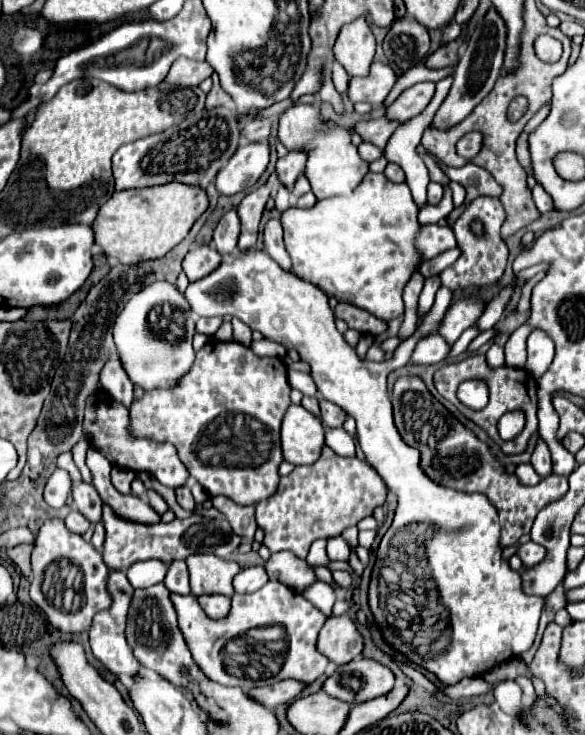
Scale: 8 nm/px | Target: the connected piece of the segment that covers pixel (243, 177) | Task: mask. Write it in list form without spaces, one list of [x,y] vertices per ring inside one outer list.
[[[269,140],[243,142],[217,174],[217,190],[225,196],[251,188],[269,164]]]

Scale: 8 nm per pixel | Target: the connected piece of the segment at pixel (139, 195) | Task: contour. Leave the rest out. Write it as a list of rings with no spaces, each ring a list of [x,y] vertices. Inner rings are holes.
[[[169,182],[163,186],[123,190],[115,192],[111,200],[101,206],[93,230],[97,232],[97,244],[109,258],[117,258],[123,264],[137,264],[141,260],[153,260],[165,256],[177,246],[197,218],[209,208],[209,198],[203,188]]]

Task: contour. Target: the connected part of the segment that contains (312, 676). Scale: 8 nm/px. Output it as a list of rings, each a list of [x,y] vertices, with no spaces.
[[[267,582],[261,590],[257,590],[253,594],[235,594],[233,604],[231,604],[231,614],[225,620],[211,620],[209,616],[205,616],[203,608],[197,602],[197,596],[193,596],[193,594],[187,594],[187,596],[171,594],[171,602],[177,612],[179,630],[183,632],[183,636],[189,644],[193,660],[197,662],[197,666],[203,670],[203,674],[209,680],[219,682],[223,686],[249,684],[249,680],[241,680],[241,678],[225,672],[225,666],[221,664],[221,652],[231,638],[243,636],[251,628],[263,628],[263,626],[277,624],[277,626],[283,626],[287,632],[289,652],[285,652],[285,664],[281,664],[281,672],[277,672],[277,676],[273,676],[273,680],[277,680],[277,682],[287,680],[287,678],[313,682],[325,672],[325,668],[329,664],[329,660],[317,650],[317,636],[319,636],[319,630],[323,628],[327,616],[317,606],[313,606],[303,594],[287,588],[281,582]]]

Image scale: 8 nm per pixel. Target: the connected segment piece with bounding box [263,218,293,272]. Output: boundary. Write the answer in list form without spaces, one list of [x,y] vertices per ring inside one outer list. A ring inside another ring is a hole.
[[[273,218],[265,224],[263,228],[263,244],[265,244],[265,252],[287,272],[293,272],[291,268],[291,258],[285,250],[285,244],[283,244],[283,228],[281,228],[281,222],[279,218]]]

